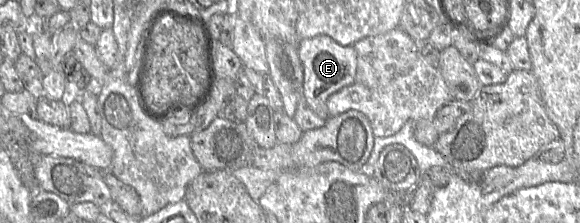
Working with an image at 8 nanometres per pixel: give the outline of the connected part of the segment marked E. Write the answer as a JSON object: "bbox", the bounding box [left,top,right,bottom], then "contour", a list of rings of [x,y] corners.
{"bbox":[298,35,357,118],"contour":[[[326,35],[299,39],[298,55],[303,65],[303,96],[309,108],[320,118],[330,118],[326,101],[328,97],[355,82],[357,55],[353,46],[342,46]]]}

